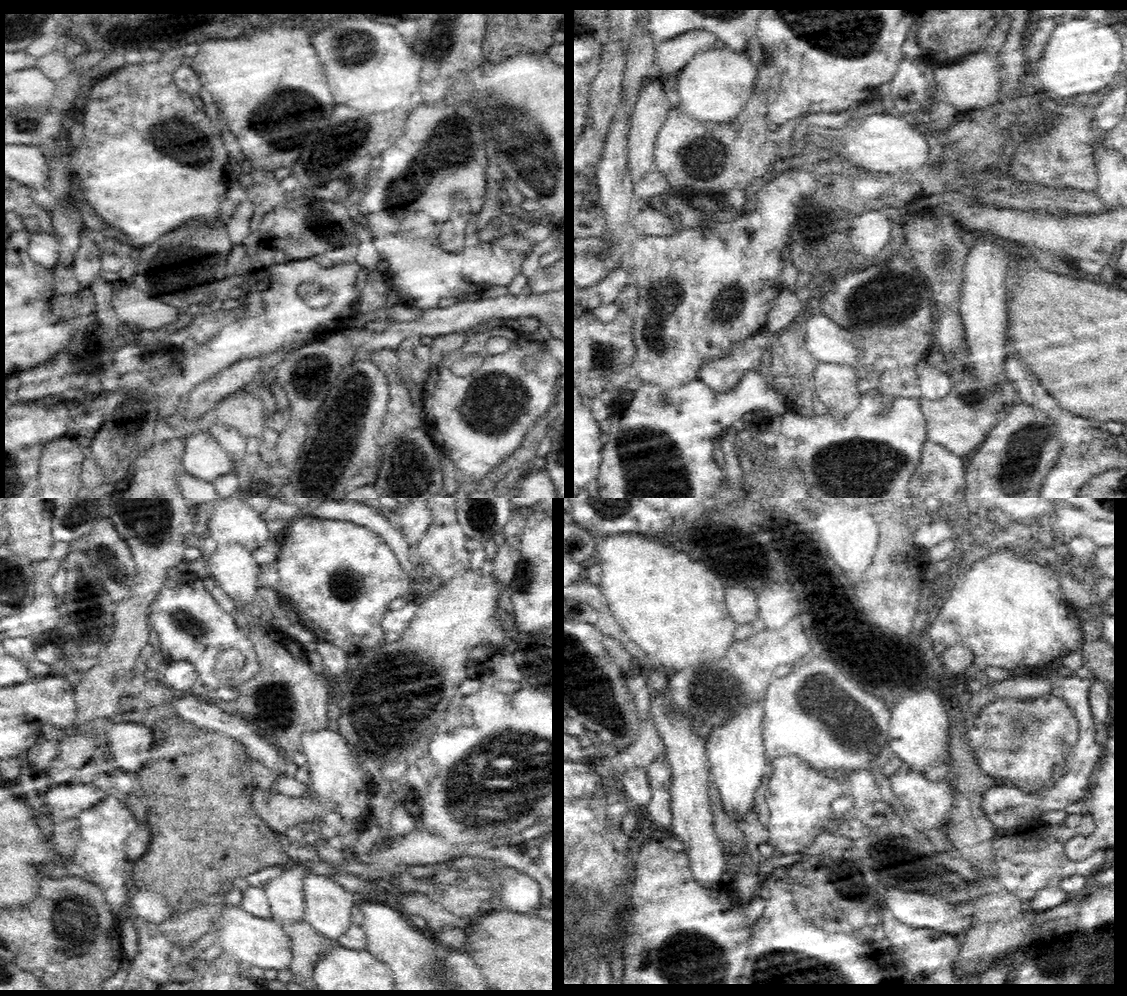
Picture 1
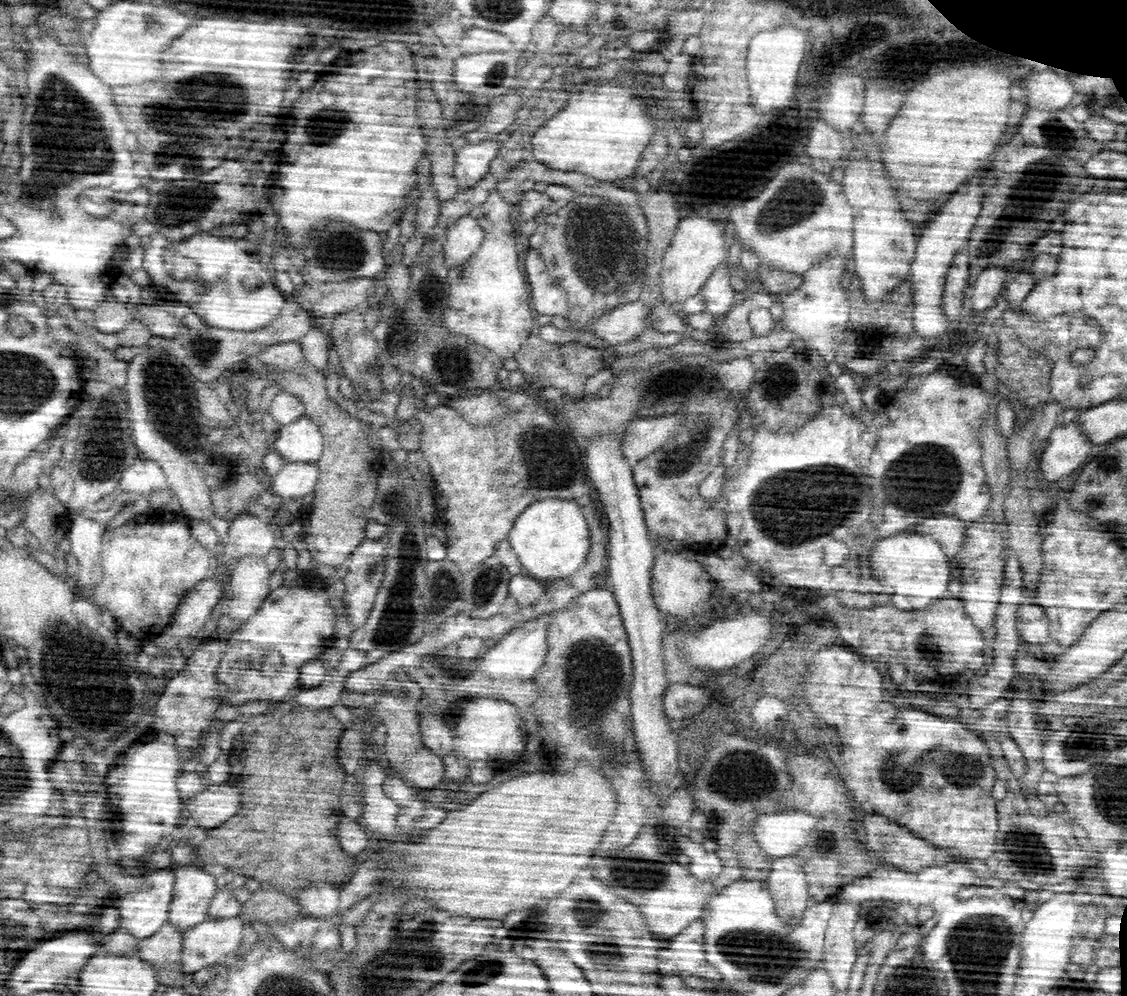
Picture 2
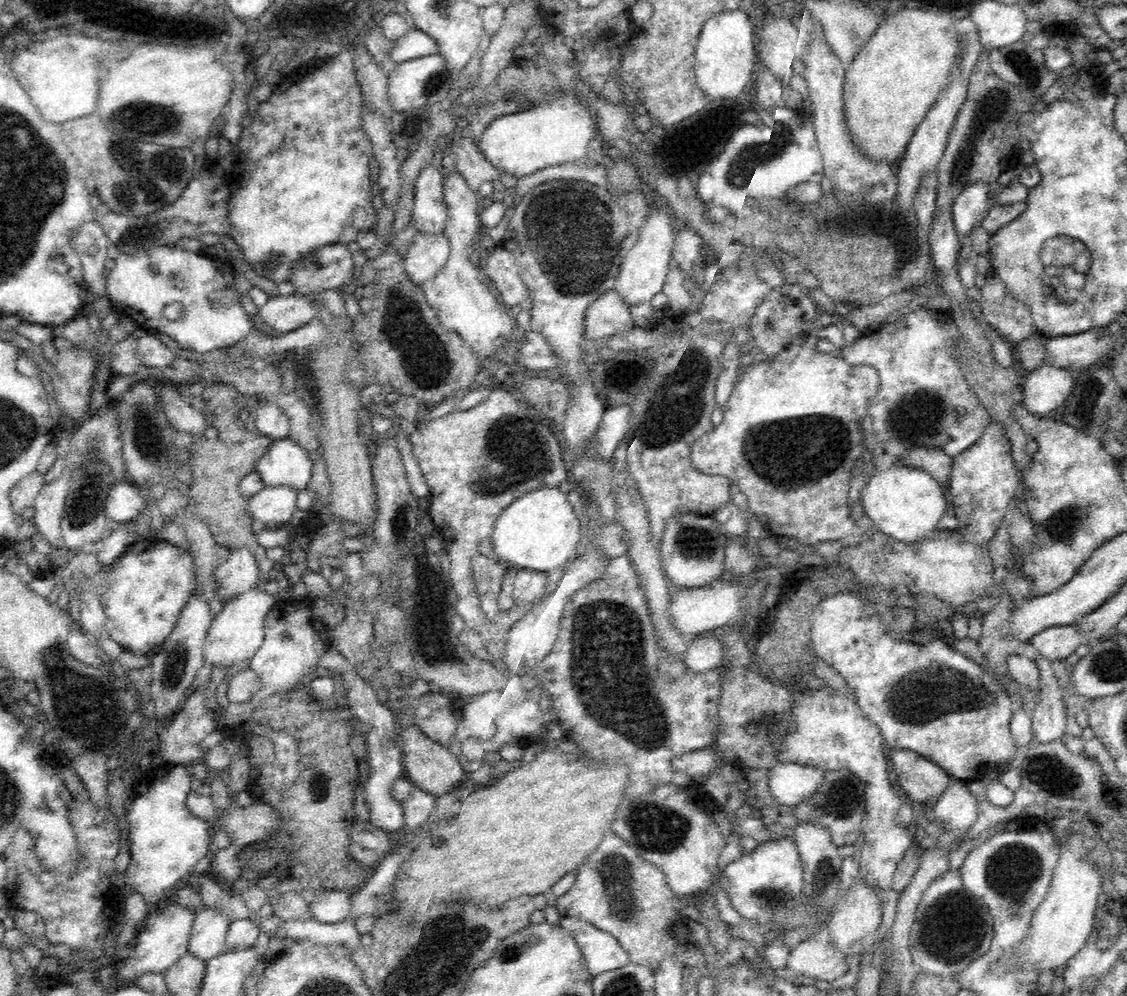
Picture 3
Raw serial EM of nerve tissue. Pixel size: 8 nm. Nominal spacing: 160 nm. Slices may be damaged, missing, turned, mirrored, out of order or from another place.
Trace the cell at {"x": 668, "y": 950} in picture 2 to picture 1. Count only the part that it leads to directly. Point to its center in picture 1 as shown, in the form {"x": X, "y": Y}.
{"x": 939, "y": 480}

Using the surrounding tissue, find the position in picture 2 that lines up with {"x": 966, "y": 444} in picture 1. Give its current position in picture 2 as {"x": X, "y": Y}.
{"x": 666, "y": 932}

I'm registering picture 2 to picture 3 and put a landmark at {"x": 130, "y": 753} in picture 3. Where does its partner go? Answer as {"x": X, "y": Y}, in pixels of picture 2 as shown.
{"x": 121, "y": 720}

